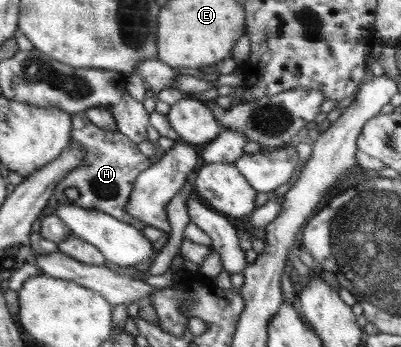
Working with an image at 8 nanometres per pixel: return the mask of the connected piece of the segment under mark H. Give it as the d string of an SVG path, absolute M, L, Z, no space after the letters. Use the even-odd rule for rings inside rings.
M85 112L71 115L74 130L71 140L83 148L83 163L68 176L64 176L54 192L53 199L60 205L78 205L84 209L99 209L117 220L142 230L142 221L128 215L128 202L135 191L135 182L143 171L150 167L150 159L138 152L135 141L130 140L118 130L104 130L92 124Z

